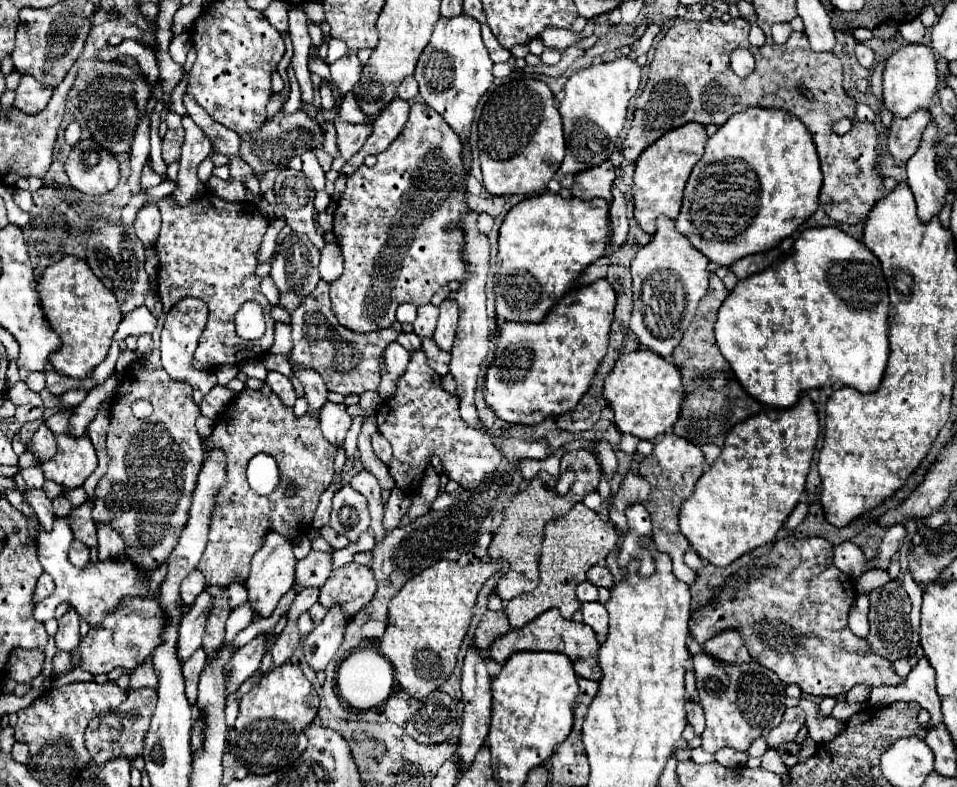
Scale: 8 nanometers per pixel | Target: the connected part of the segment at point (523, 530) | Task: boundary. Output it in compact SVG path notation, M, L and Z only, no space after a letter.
M540 471L536 477L532 477L526 483L526 487L512 499L510 507L504 509L504 521L494 531L492 543L488 547L488 555L492 559L506 559L510 563L510 571L504 577L500 577L498 585L496 585L496 593L504 601L510 601L512 597L522 595L522 593L530 593L538 585L538 579L540 579L538 559L540 559L546 523L550 519L564 517L572 509L574 503L582 501L582 497L576 495L572 489L564 497L556 495L556 491L554 491L556 481L558 479L546 471Z

